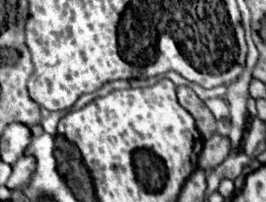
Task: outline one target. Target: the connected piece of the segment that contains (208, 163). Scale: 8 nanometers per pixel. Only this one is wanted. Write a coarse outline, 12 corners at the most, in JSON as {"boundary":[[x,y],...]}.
{"boundary":[[214,133],[198,159],[198,167],[214,167],[226,159],[230,143]]}

